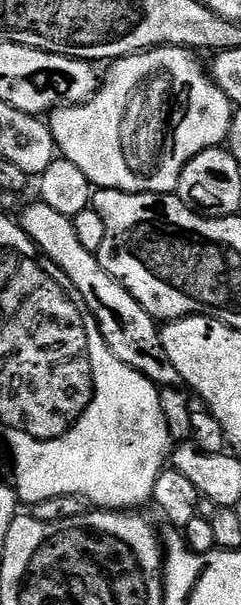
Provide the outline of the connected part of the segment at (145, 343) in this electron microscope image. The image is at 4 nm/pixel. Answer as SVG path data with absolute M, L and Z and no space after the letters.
M34 200L19 217L19 225L42 254L46 254L60 270L67 272L71 284L79 288L79 296L83 296L87 308L91 308L95 320L101 325L101 335L110 352L147 380L156 382L158 387L176 387L181 377L179 372L175 372L171 360L167 360L158 323L133 299L131 292L123 288L123 284L119 284L103 269L97 255L83 248L73 219L63 216L63 212L55 212L55 208L45 202Z

